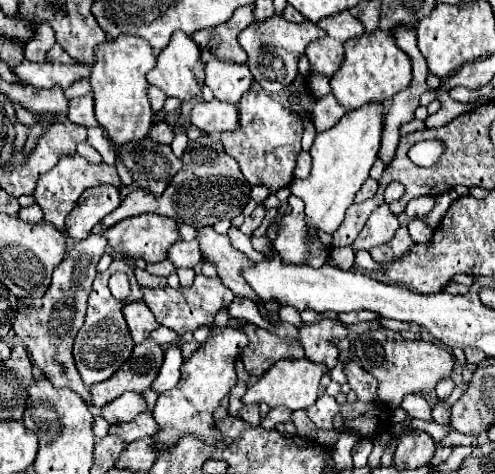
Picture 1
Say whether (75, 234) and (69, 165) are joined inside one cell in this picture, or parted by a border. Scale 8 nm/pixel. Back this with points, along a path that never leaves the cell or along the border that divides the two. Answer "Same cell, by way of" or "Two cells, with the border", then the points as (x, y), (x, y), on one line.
Two cells, with the border (65, 233), (65, 221), (68, 214), (76, 207), (80, 196), (88, 188), (95, 188), (102, 184), (111, 184), (111, 186)

